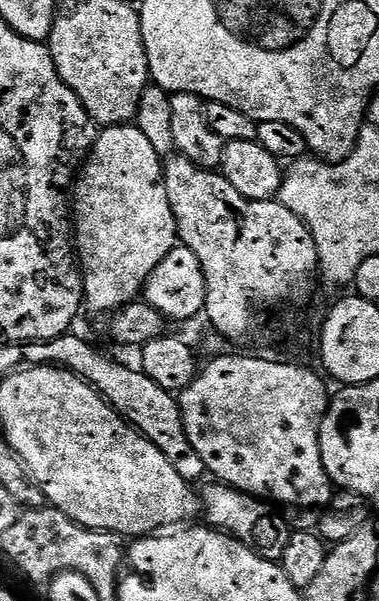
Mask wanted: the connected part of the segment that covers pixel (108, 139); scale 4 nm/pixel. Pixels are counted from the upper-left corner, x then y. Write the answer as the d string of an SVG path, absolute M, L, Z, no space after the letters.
M137 125L118 126L107 126L99 134L89 155L89 163L83 168L81 181L76 187L76 195L81 198L82 207L82 213L78 213L75 220L76 250L86 280L85 302L89 310L91 307L94 311L105 313L113 313L135 302L146 287L150 275L168 257L180 239L178 218L166 188L163 156Z

